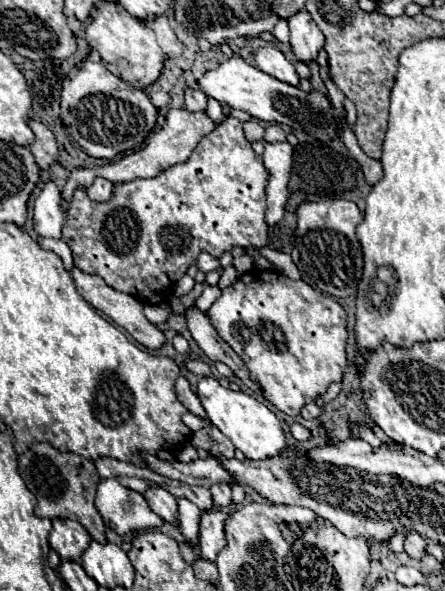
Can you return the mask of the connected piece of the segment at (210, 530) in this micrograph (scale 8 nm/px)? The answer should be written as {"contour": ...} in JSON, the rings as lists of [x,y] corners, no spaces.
{"contour":[[[210,510],[202,514],[199,525],[202,558],[214,562],[216,554],[224,548],[224,544],[228,544],[224,536],[224,520],[228,520],[228,514],[220,510]]]}

